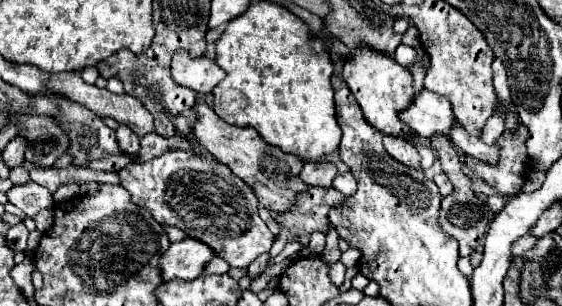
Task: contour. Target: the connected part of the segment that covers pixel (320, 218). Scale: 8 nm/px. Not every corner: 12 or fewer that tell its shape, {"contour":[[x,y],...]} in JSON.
{"contour":[[310,187],[286,213],[272,213],[280,237],[276,257],[294,235],[328,233],[328,213],[346,197]]}

